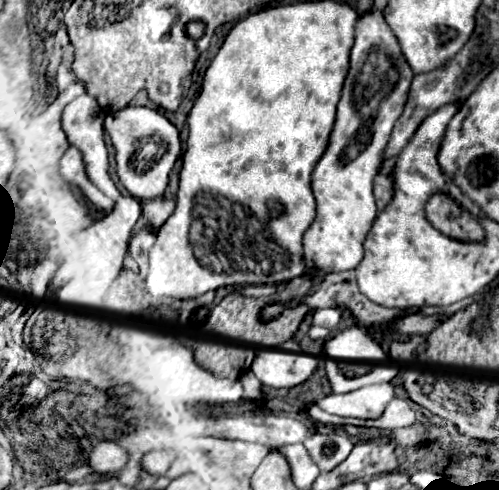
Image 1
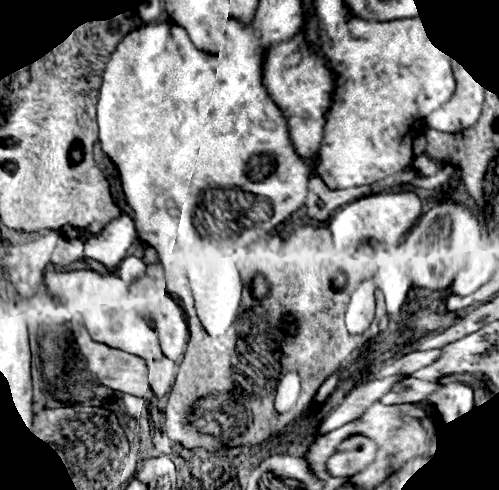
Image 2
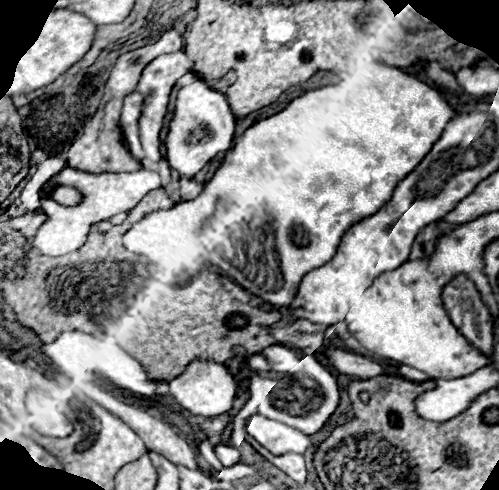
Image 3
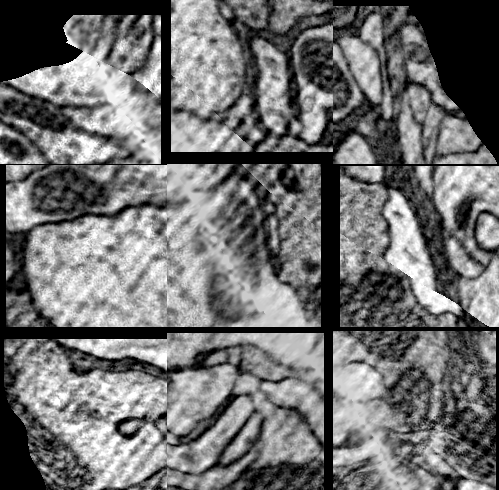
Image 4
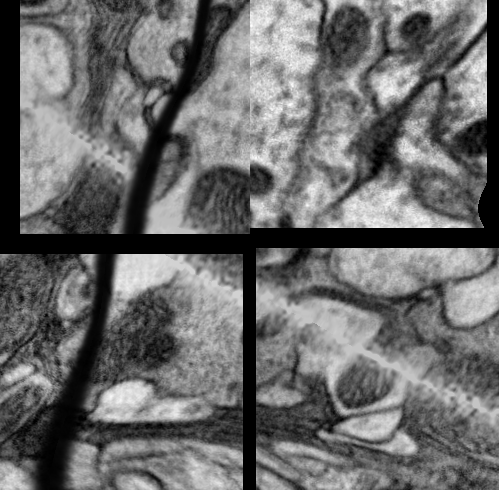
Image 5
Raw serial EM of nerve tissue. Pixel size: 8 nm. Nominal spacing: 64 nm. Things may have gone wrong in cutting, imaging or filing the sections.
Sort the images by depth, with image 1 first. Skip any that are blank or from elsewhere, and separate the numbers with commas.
1, 3, 4, 5, 2

